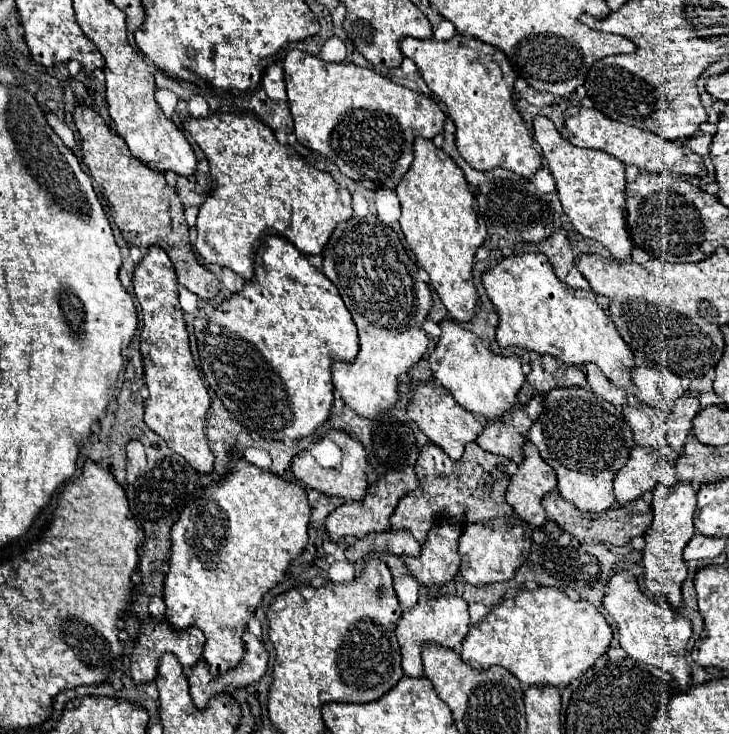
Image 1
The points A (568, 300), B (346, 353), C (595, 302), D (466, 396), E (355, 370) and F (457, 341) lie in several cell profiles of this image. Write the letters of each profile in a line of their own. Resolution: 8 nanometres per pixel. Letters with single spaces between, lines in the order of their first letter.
A C
B
D F
E

